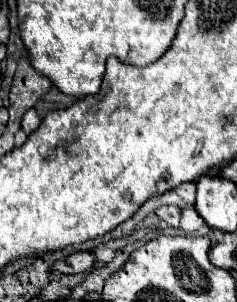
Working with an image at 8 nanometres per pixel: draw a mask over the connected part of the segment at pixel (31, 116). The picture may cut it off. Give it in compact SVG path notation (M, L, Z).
M33 108L27 110L25 116L23 116L23 130L25 130L25 134L31 134L33 130L37 130L39 124L41 124L41 118L37 116L37 112Z

